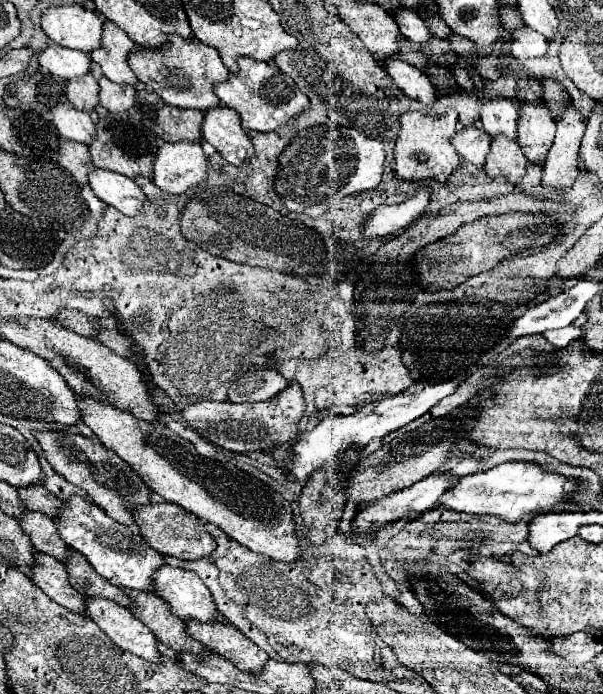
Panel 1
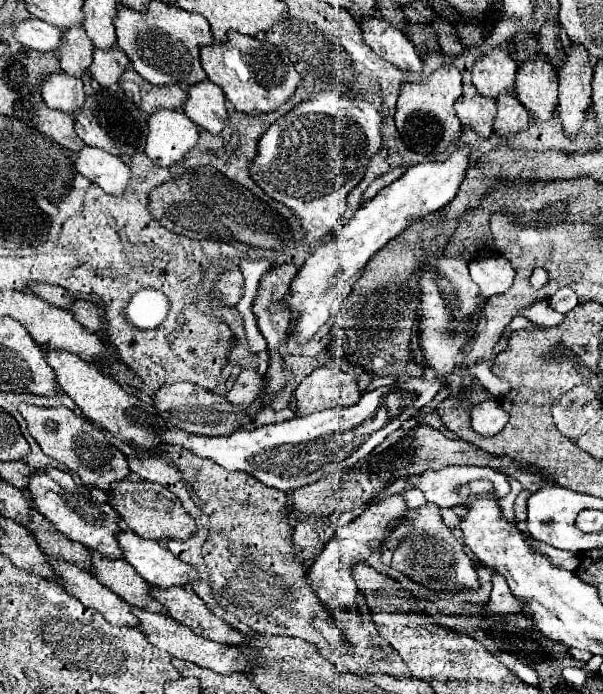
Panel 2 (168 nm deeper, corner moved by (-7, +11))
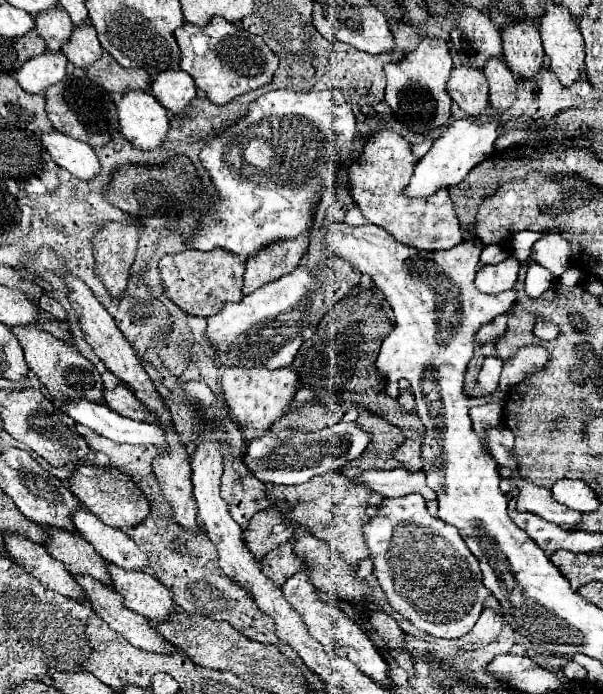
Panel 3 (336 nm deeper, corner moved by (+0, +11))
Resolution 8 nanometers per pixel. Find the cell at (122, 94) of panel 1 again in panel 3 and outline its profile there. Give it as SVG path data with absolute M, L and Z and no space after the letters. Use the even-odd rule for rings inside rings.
M78 26L72 32L72 40L70 44L64 44L64 54L66 58L76 66L86 70L88 66L92 66L98 58L102 58L104 50L100 46L100 40L96 36L94 28L88 26Z

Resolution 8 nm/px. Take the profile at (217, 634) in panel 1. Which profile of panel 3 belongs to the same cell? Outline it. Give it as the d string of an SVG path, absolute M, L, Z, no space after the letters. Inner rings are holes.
M108 564L108 570L112 576L112 586L124 596L124 604L130 610L156 622L172 620L172 616L178 614L174 594L150 572L132 572L116 564Z

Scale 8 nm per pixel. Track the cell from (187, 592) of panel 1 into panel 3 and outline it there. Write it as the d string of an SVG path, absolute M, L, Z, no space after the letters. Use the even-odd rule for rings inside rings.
M82 508L74 512L74 526L108 562L134 572L144 572L150 566L148 554L144 554L126 532L104 524L90 510Z

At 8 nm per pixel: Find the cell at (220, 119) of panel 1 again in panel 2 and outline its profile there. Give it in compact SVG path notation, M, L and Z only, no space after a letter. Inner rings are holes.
M209 80L187 88L187 100L183 102L181 110L189 116L191 122L211 134L219 134L227 126L225 96L221 88Z

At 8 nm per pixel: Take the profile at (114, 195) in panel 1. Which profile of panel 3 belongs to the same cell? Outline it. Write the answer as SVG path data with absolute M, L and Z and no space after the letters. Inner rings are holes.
M50 132L40 138L52 160L78 180L94 180L102 172L96 152L86 142L62 136L60 132Z

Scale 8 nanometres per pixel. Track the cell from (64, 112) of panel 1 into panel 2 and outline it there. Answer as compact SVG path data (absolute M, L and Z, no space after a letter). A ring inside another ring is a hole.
M55 72L43 76L41 80L41 96L49 108L73 114L83 106L83 82L81 78L67 76L65 72Z

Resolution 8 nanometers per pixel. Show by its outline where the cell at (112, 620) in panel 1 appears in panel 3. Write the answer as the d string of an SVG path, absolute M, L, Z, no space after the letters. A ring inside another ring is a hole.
M4 532L4 538L10 558L14 558L14 562L20 562L26 572L40 580L40 584L66 598L88 602L76 578L64 568L64 564L60 564L60 560L52 558L44 546L8 532Z

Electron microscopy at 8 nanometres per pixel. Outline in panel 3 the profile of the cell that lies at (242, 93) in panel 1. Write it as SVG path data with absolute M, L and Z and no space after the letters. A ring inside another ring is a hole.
M220 18L212 20L212 24L204 28L196 28L192 24L178 28L176 40L182 50L180 68L188 72L196 80L196 86L208 96L208 100L218 106L224 106L236 96L270 84L278 68L278 58L260 36L246 38L244 28L228 24Z

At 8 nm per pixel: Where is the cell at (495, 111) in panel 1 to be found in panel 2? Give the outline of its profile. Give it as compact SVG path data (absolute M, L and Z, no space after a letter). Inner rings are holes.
M493 48L475 60L471 74L473 74L475 88L483 96L497 98L499 92L513 90L517 64L507 50Z

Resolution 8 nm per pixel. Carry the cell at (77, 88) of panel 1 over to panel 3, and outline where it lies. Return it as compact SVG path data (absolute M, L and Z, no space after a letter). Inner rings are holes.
M52 8L52 12L46 12L44 16L36 18L36 30L44 38L48 52L62 52L62 46L70 40L74 24L64 12L64 8Z

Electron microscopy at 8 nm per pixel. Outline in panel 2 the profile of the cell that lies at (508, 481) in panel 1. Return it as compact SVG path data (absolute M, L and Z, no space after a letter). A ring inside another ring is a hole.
M445 466L441 470L427 470L419 474L417 480L407 478L405 490L417 488L425 494L427 502L435 502L441 508L453 508L463 504L463 500L455 490L471 480L481 480L481 478L493 482L497 498L507 496L511 490L505 474L493 468L479 468L479 466Z

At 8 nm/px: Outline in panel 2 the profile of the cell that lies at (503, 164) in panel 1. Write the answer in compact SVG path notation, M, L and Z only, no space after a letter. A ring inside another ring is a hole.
M503 92L503 96L499 96L497 100L497 116L493 122L495 132L503 136L511 136L521 128L527 128L527 122L529 122L529 114L523 108L523 104L519 104L515 92Z

